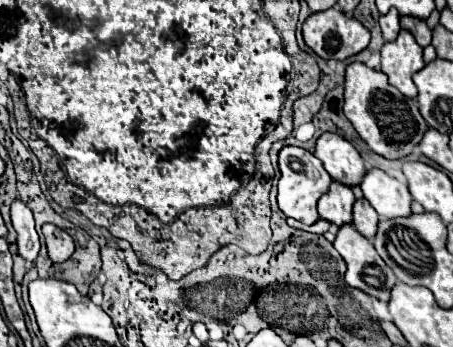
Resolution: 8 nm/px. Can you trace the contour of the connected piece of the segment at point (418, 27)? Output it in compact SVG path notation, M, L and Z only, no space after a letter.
M403 16L401 18L401 28L413 32L415 40L425 48L427 44L431 44L431 28L427 26L425 20L411 20L411 16Z

